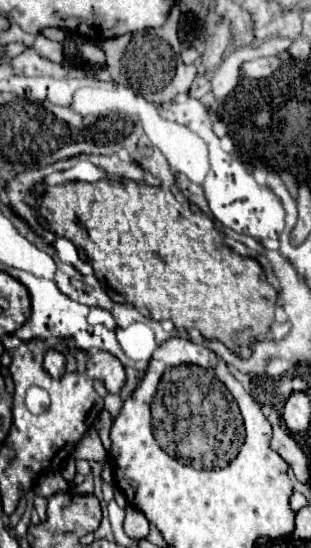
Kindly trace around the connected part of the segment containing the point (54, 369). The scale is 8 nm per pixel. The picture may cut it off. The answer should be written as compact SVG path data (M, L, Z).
M50 348L46 358L44 358L44 370L52 376L52 378L62 378L66 372L66 358L62 352Z

